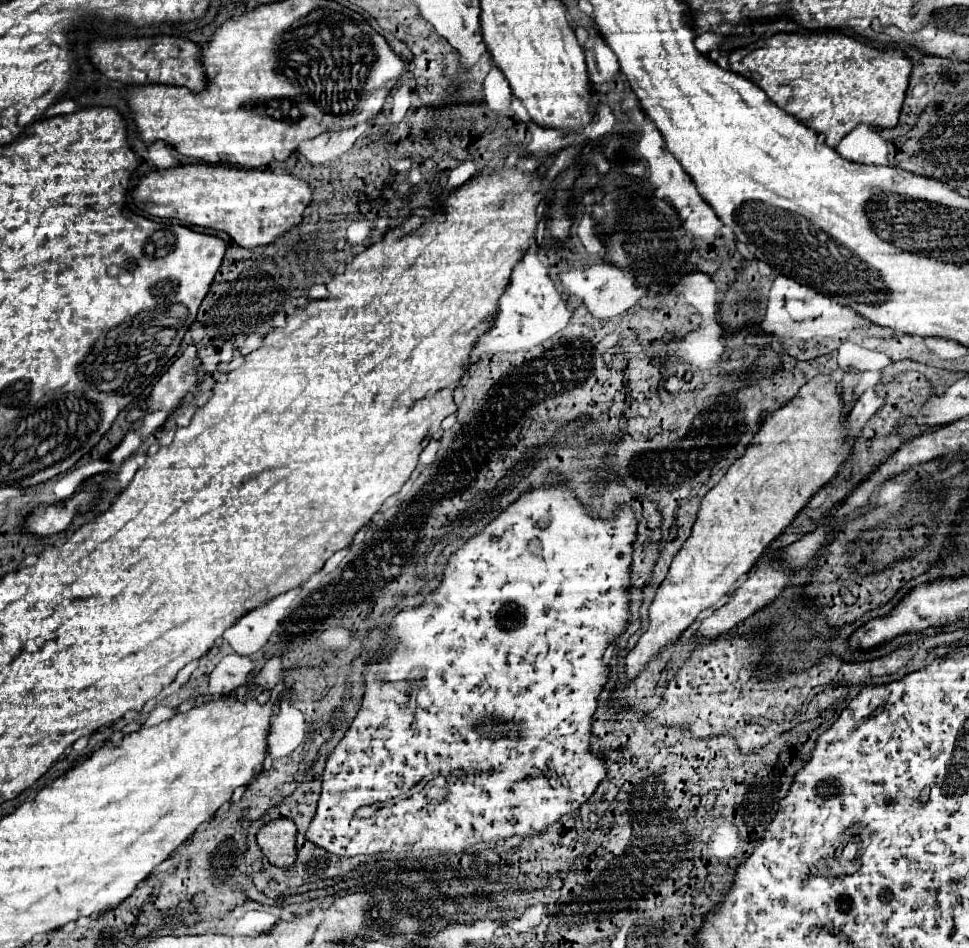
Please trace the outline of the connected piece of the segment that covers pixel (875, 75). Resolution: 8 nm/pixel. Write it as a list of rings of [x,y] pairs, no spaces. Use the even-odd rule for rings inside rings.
[[[838,31],[810,34],[779,32],[769,38],[761,38],[745,48],[739,48],[735,54],[729,56],[729,64],[733,72],[739,72],[761,90],[765,90],[765,94],[781,110],[795,116],[807,128],[825,134],[825,142],[831,148],[835,148],[859,124],[893,128],[899,120],[911,74],[911,60],[901,50],[880,50]]]

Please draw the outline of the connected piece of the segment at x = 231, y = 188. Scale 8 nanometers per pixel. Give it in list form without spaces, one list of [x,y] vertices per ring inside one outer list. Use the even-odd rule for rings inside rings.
[[[179,164],[169,170],[147,172],[133,190],[133,202],[151,216],[175,218],[183,224],[201,228],[223,230],[231,240],[243,248],[257,248],[271,244],[277,236],[301,224],[303,212],[311,202],[311,188],[305,180],[291,174],[275,174],[271,170],[247,170],[233,166],[211,166],[211,164]]]

